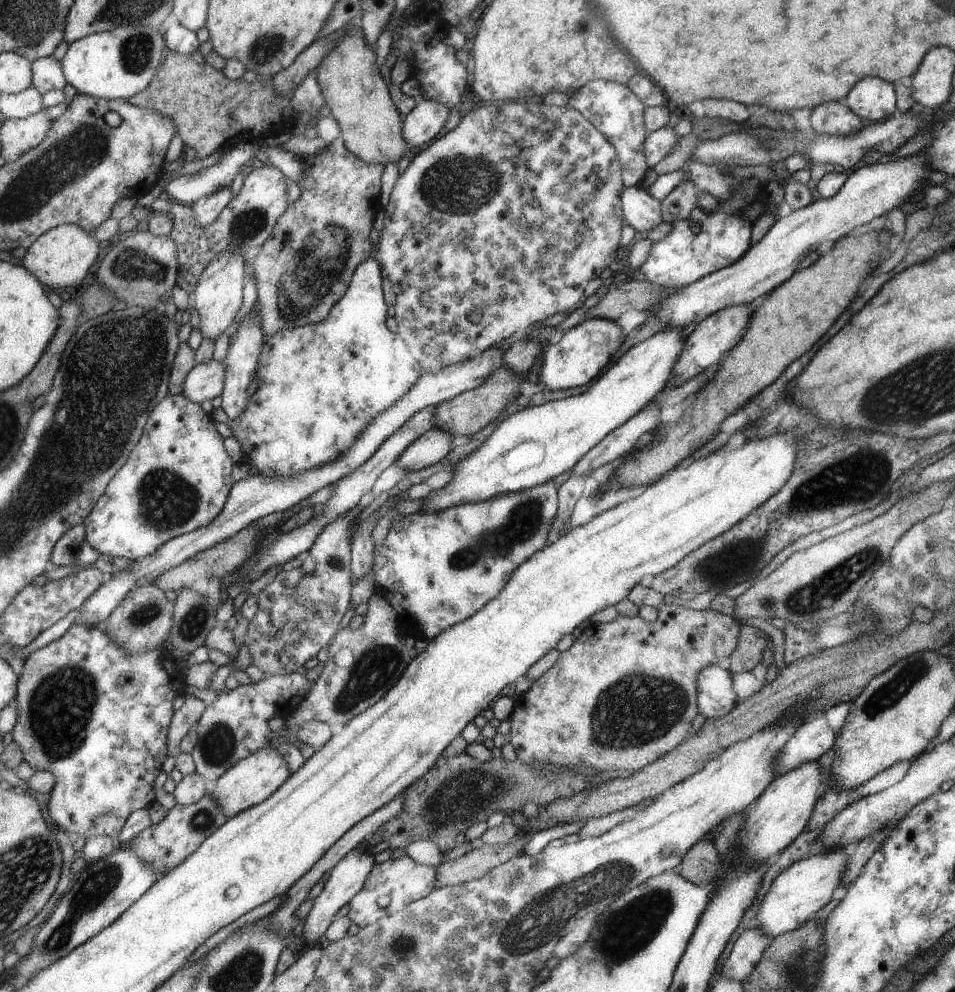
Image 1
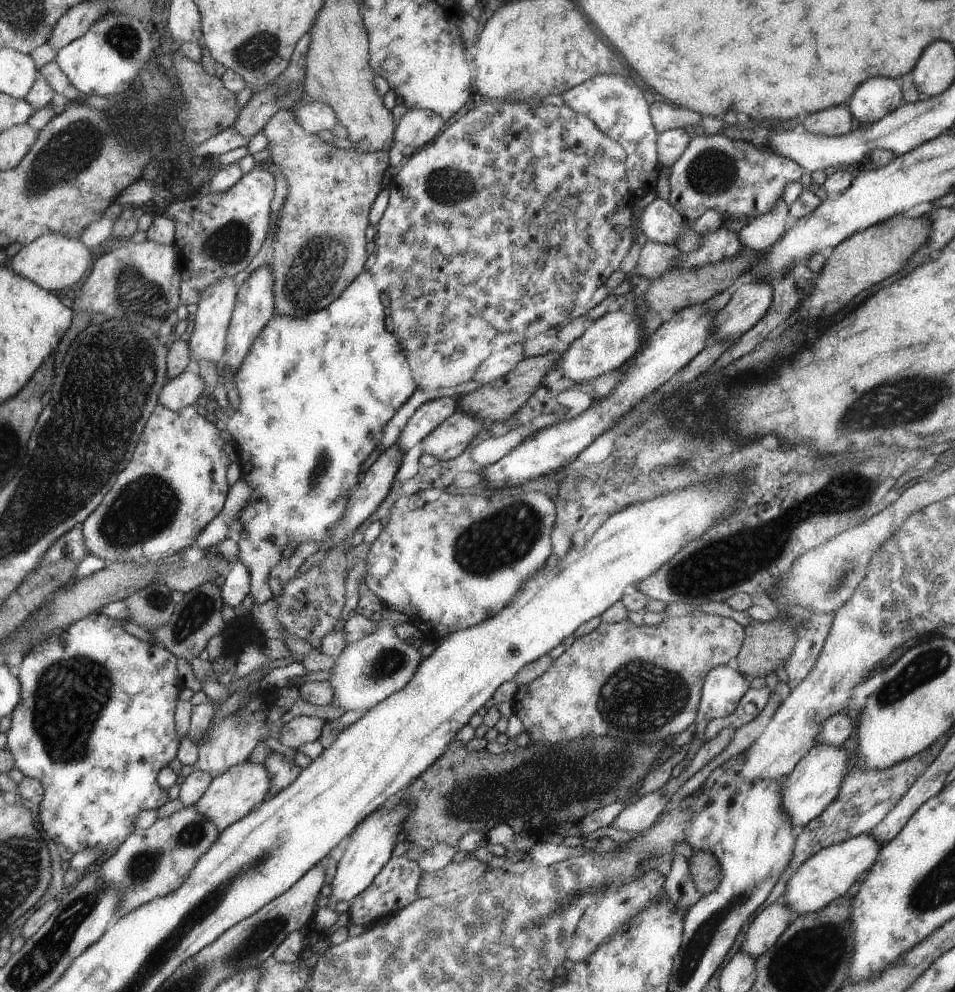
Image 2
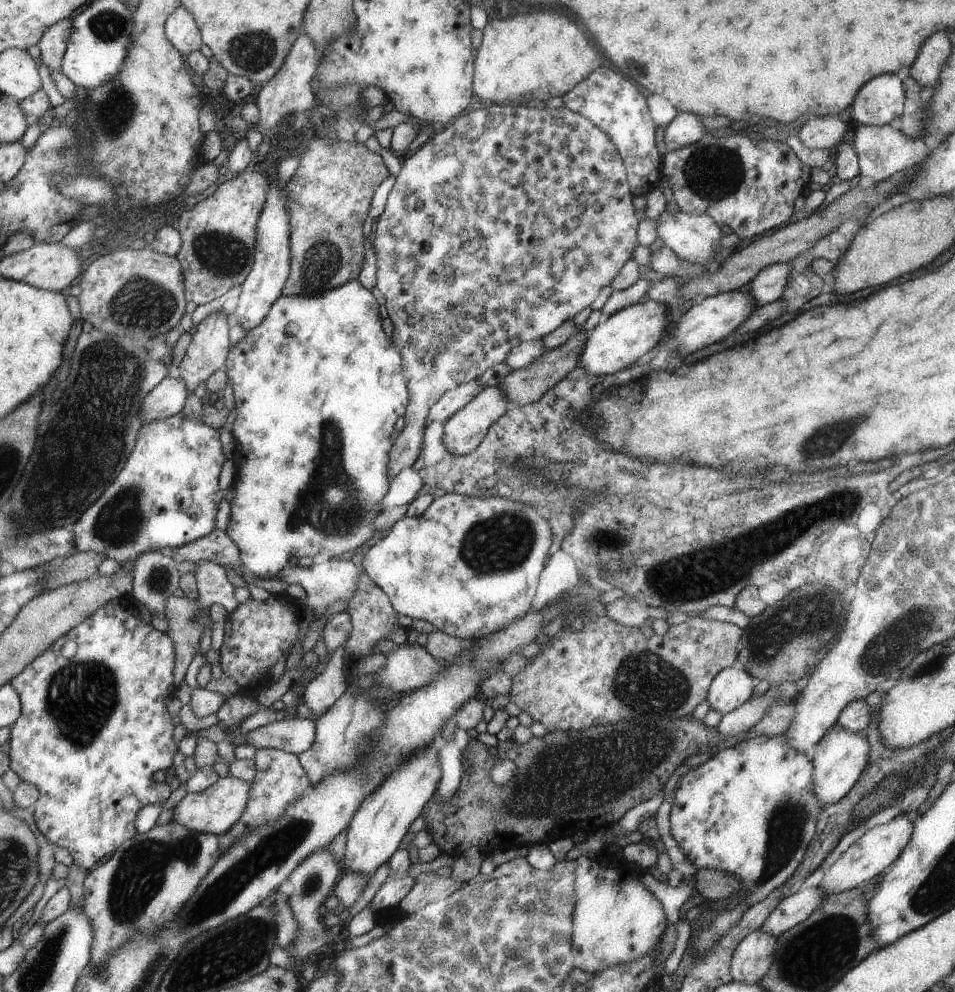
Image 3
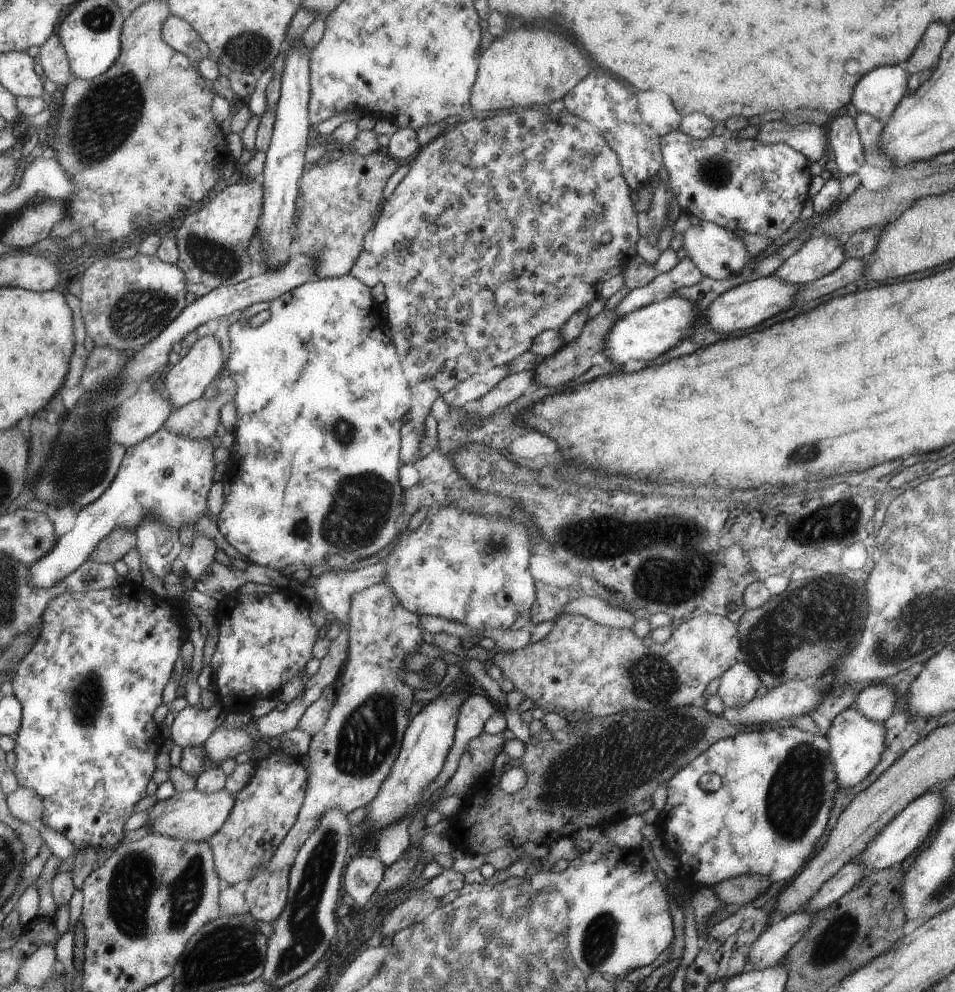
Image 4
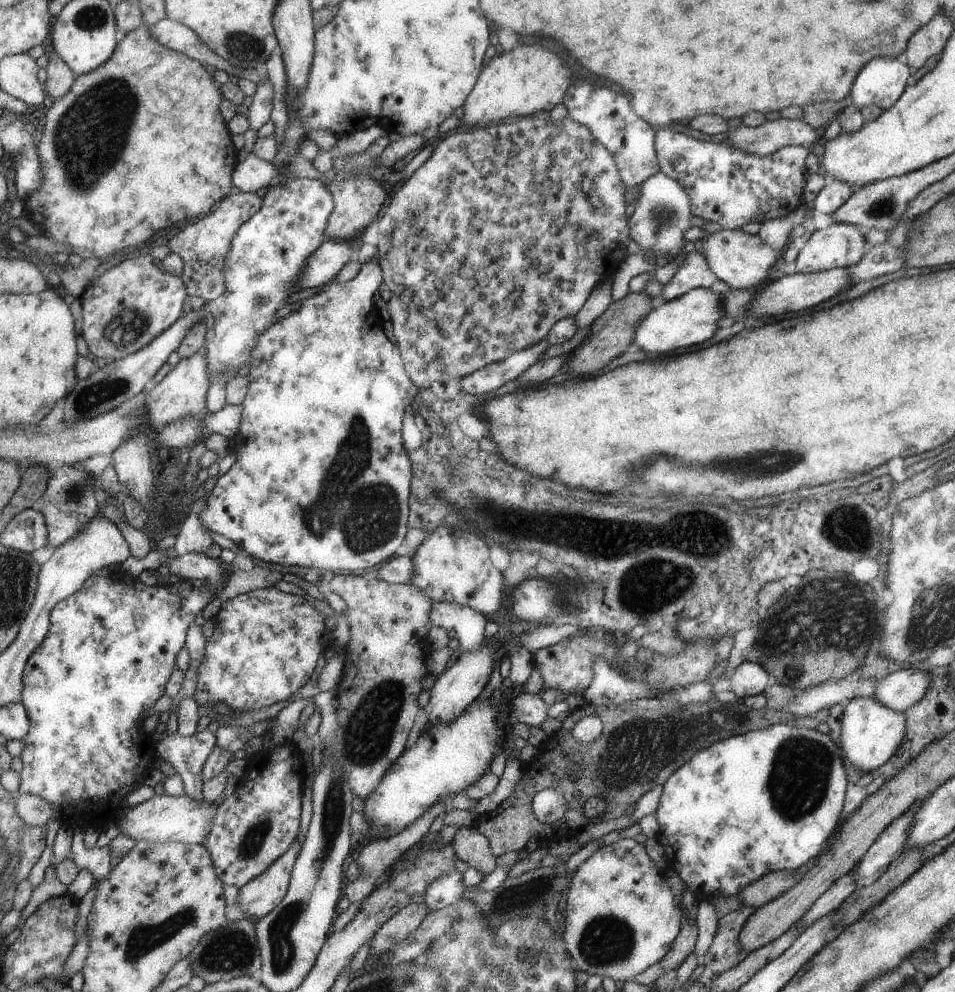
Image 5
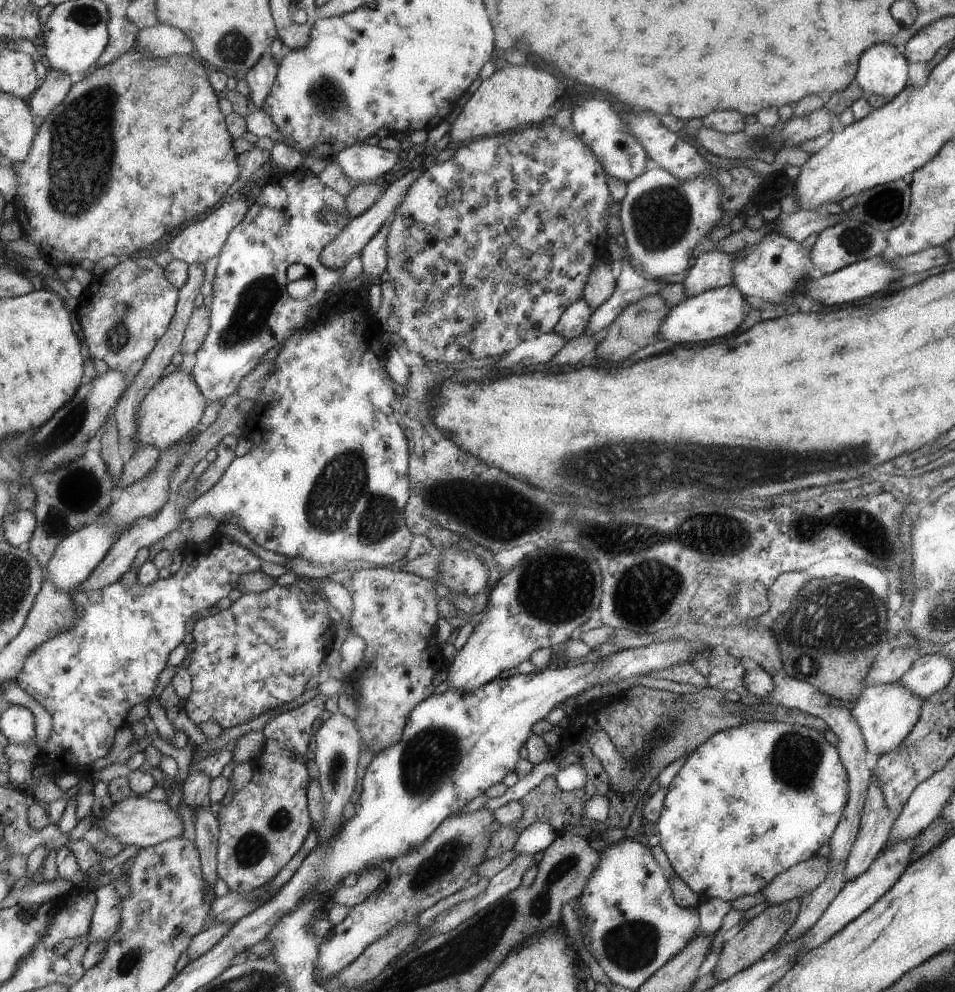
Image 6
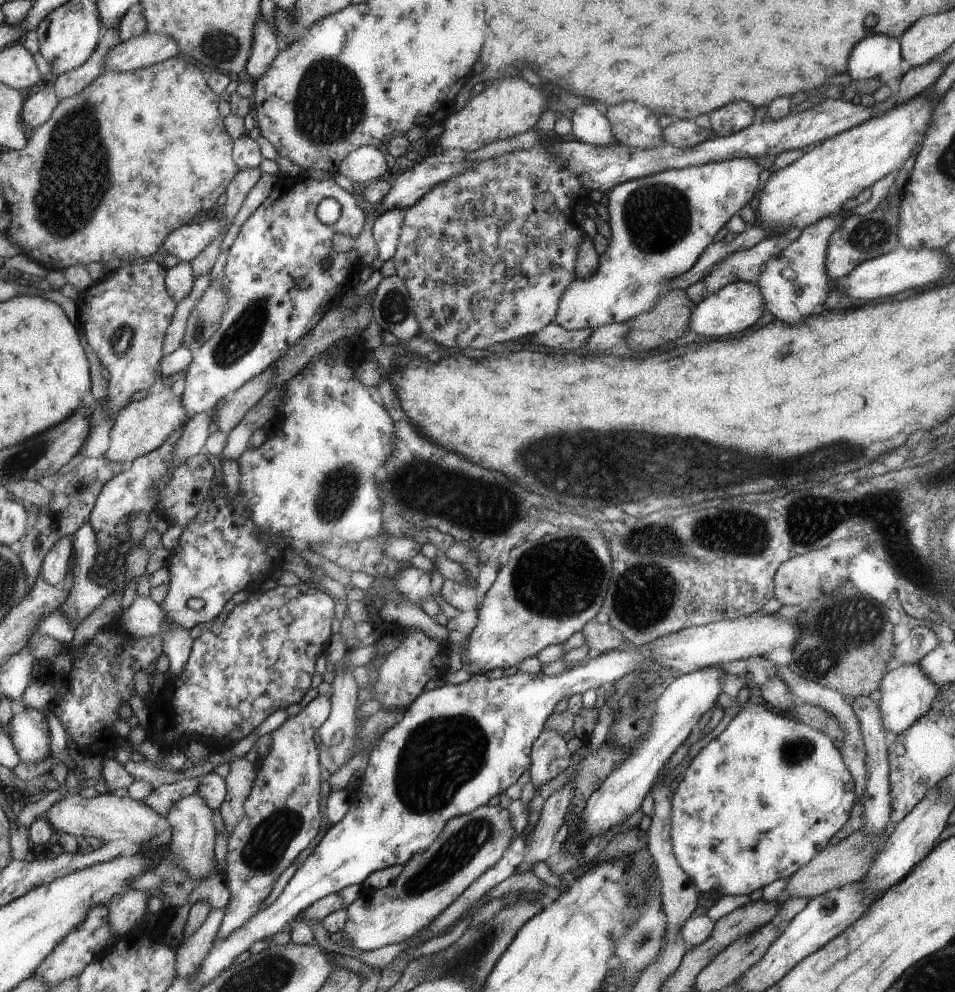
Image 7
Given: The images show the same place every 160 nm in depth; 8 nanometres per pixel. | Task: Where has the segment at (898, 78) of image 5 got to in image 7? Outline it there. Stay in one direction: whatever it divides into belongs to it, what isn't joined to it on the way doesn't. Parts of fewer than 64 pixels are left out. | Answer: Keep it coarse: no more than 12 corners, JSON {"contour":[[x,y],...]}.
{"contour":[[871,33],[849,54],[851,80],[901,76],[895,37]]}

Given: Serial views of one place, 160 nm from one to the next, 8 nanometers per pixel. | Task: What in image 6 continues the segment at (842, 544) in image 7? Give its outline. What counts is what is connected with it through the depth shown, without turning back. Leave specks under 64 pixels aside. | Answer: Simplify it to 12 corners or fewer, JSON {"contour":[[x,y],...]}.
{"contour":[[800,570],[781,574],[769,588],[769,607],[779,614],[809,578]]}

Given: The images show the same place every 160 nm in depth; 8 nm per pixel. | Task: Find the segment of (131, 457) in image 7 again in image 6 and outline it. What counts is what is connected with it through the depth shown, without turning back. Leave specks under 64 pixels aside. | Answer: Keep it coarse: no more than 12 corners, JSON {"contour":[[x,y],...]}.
{"contour":[[192,372],[164,376],[137,413],[138,440],[169,449],[209,401]]}

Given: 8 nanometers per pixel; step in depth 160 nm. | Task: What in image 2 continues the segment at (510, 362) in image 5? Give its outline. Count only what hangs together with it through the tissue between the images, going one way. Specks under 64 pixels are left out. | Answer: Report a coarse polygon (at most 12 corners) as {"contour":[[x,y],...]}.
{"contour":[[457,396],[421,404],[395,444],[405,453],[458,410]]}

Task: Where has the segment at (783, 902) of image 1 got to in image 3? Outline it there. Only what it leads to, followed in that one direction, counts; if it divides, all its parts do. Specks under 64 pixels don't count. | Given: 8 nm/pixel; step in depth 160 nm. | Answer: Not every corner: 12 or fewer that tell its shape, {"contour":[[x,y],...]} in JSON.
{"contour":[[899,814],[867,830],[827,868],[826,896],[856,888],[894,863],[913,823]]}

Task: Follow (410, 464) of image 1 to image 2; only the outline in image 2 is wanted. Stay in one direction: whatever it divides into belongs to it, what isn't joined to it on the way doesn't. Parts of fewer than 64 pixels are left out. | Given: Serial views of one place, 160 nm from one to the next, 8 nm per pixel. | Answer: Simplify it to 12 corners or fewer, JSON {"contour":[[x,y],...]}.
{"contour":[[455,411],[423,438],[439,461],[468,449],[484,424]]}

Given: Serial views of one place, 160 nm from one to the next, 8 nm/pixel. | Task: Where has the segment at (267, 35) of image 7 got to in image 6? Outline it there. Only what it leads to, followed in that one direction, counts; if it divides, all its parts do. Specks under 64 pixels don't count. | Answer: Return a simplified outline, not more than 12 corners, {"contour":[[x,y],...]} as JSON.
{"contour":[[265,53],[246,79],[259,109],[271,92],[278,62]]}

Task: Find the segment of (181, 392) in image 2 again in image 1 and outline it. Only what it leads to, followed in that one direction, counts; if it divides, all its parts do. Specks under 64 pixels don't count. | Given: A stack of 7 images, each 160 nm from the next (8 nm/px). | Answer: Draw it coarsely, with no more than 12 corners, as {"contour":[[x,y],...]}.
{"contour":[[225,361],[191,370],[182,394],[194,403],[221,396]]}

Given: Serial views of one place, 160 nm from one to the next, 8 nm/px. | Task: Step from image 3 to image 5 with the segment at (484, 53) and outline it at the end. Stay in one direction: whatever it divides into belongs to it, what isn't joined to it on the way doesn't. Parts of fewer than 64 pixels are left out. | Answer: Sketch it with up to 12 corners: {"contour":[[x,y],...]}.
{"contour":[[539,46],[487,62],[462,104],[466,128],[550,111],[569,68]]}

